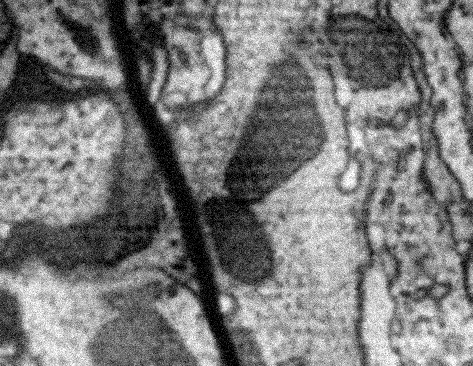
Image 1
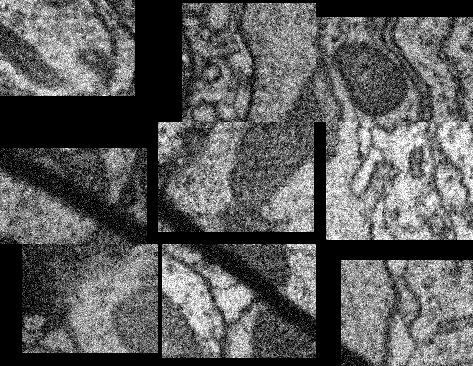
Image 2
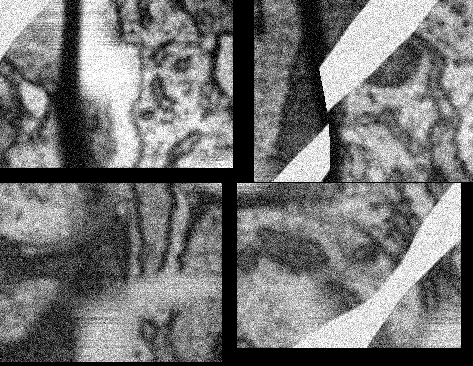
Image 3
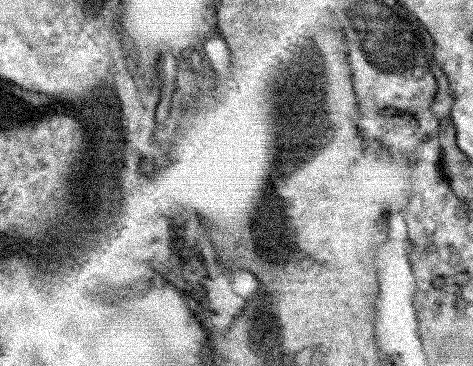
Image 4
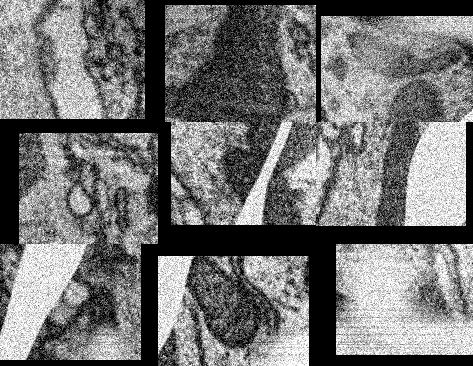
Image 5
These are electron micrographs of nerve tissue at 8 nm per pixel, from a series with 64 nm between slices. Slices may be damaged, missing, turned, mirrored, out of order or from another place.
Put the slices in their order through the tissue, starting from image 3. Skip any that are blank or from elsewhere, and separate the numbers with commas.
3, 5, 4, 1, 2

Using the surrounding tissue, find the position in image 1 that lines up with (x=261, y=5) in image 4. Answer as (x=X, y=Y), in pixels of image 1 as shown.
(x=255, y=1)

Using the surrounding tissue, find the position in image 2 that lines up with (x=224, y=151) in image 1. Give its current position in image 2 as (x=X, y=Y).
(x=225, y=152)

